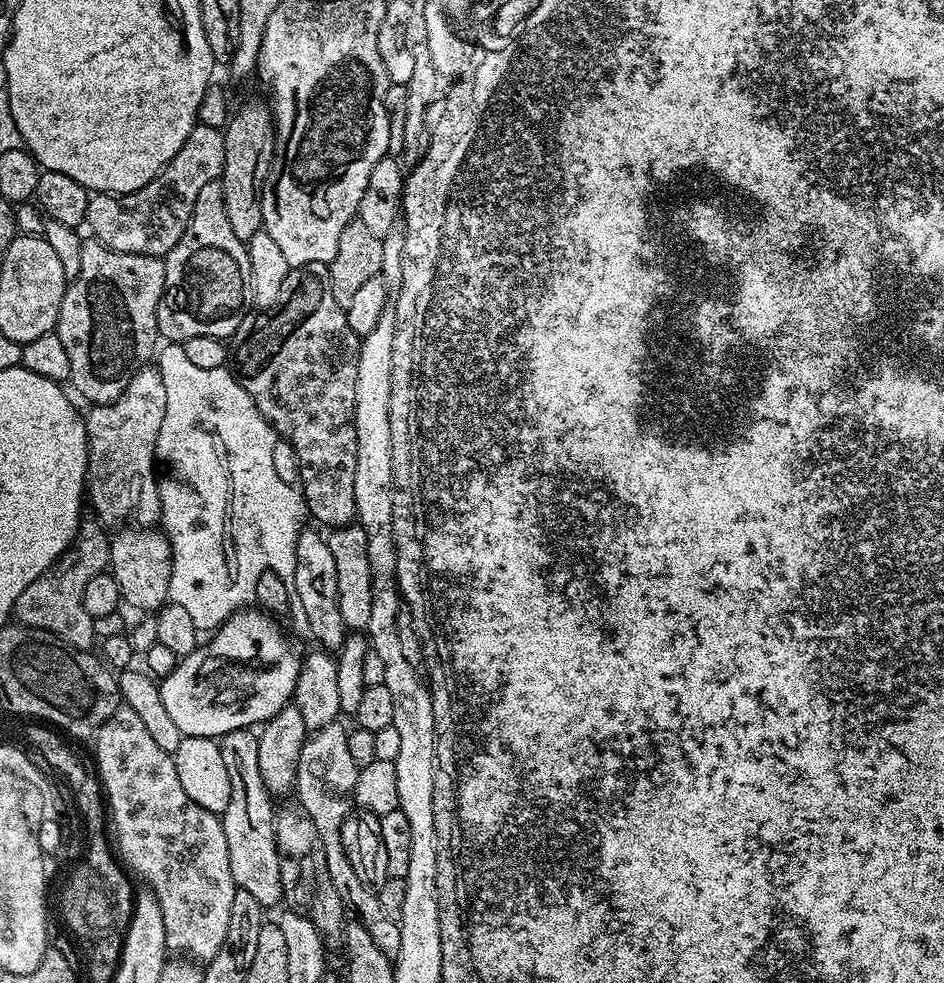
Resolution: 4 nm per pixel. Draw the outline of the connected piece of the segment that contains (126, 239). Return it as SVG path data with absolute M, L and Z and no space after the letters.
M198 122L190 130L186 142L182 142L182 150L178 150L171 162L153 180L146 182L142 190L121 196L110 192L89 195L86 228L110 250L161 258L167 256L192 220L194 202L202 186L206 186L206 182L219 180L225 158L223 131Z

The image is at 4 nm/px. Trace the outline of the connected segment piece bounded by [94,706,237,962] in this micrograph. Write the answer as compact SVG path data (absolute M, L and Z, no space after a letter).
M127 706L116 708L112 717L97 730L95 744L94 768L106 797L111 827L112 824L116 827L114 844L119 859L133 873L136 871L158 898L169 953L179 954L193 962L212 960L214 954L222 950L222 942L226 942L226 930L230 930L230 909L237 889L234 874L230 874L230 850L226 850L223 819L217 813L198 806L198 802L182 790L173 753L162 750L162 746L154 742L142 718L138 718L134 710Z

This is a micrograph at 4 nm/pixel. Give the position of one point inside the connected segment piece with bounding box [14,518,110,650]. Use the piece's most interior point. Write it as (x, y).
(53, 602)

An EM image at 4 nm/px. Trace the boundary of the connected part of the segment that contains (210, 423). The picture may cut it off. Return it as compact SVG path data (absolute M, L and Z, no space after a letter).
M176 342L165 343L159 349L158 367L162 374L162 382L166 385L166 418L162 418L162 430L158 434L156 462L160 467L158 483L162 528L172 547L172 573L170 574L168 599L171 603L184 607L189 612L190 618L194 618L196 629L201 633L208 634L219 628L225 620L229 620L233 612L239 612L249 607L256 600L256 587L260 585L267 572L272 574L291 573L292 565L296 563L296 537L302 531L302 525L305 523L303 520L306 520L306 505L303 495L297 489L295 492L280 477L280 472L276 469L276 440L278 441L276 429L257 410L250 394L246 394L246 390L236 381L235 375L227 367L218 370L202 370L199 366L193 366L186 358L183 347Z

